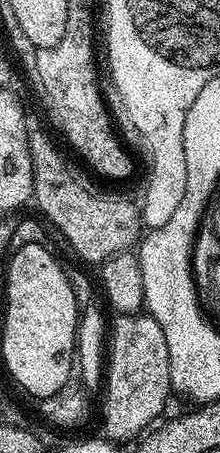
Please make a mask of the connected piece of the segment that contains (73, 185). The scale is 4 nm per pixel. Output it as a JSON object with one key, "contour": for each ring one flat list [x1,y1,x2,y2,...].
{"contour":[[33,130,28,136,32,158,32,193,34,204,45,215,49,224,60,230,60,235,72,246,72,251,85,264,103,265,110,257,123,251,132,251,142,238,142,220,139,206,116,195,99,195,72,176,64,155,43,135]]}

